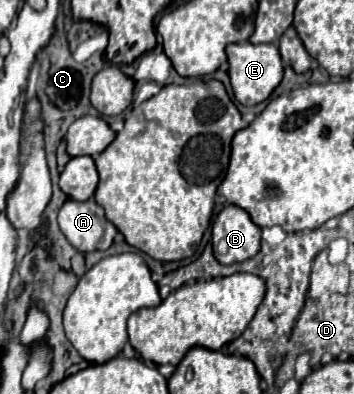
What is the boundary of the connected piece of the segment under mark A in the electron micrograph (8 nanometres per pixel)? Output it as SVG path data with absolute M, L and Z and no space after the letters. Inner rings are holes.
M66 200L58 212L62 234L78 252L108 250L116 236L116 228L104 218L104 210L94 202Z

